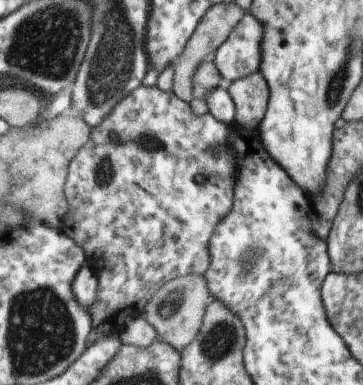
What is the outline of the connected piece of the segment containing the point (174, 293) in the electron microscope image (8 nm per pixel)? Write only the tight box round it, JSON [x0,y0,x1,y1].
[141,275,212,352]

